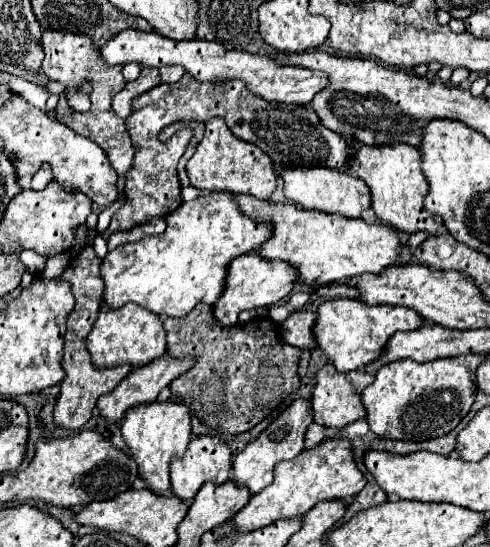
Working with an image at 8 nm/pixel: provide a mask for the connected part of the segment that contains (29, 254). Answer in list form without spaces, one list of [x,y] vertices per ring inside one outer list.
[[[23,250],[23,252],[21,252],[21,262],[29,268],[31,274],[39,274],[39,272],[45,270],[45,262],[47,262],[47,260],[45,260],[43,256],[35,254],[33,250]]]

